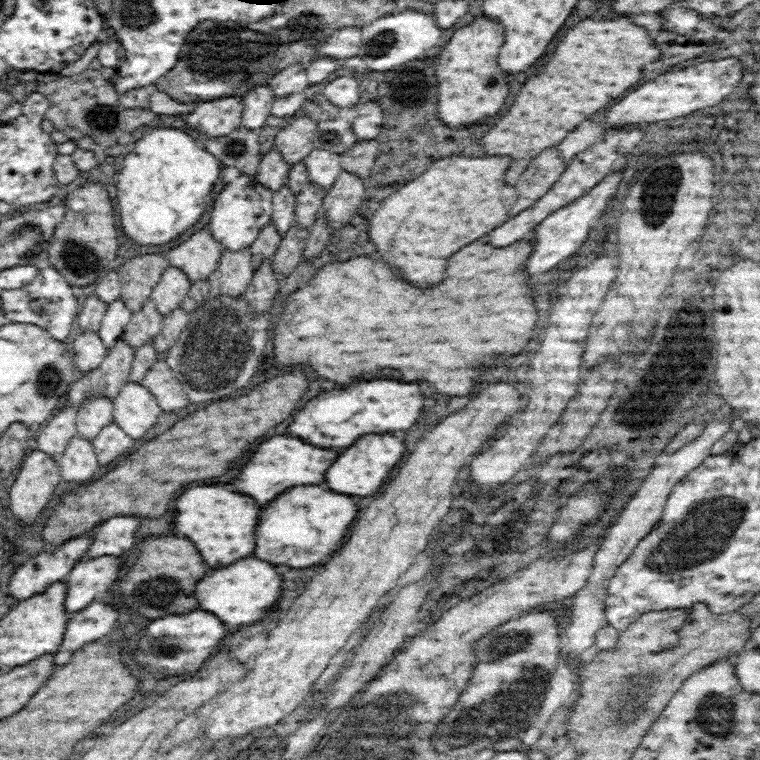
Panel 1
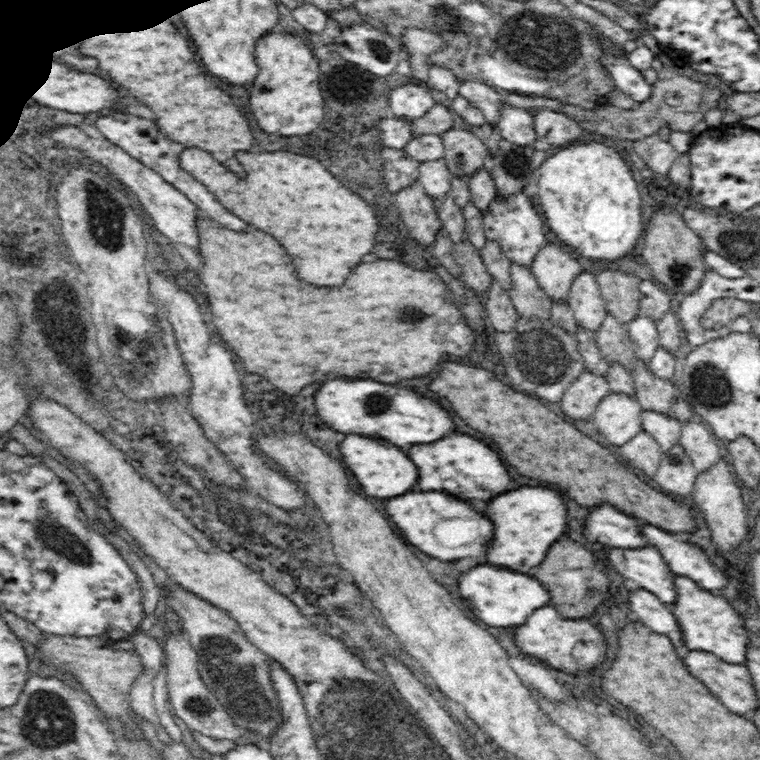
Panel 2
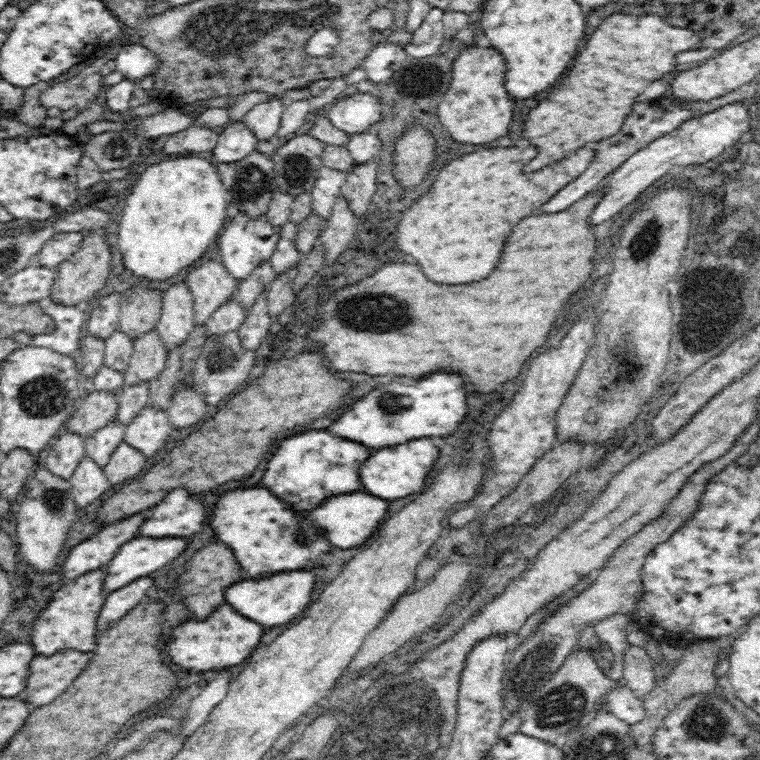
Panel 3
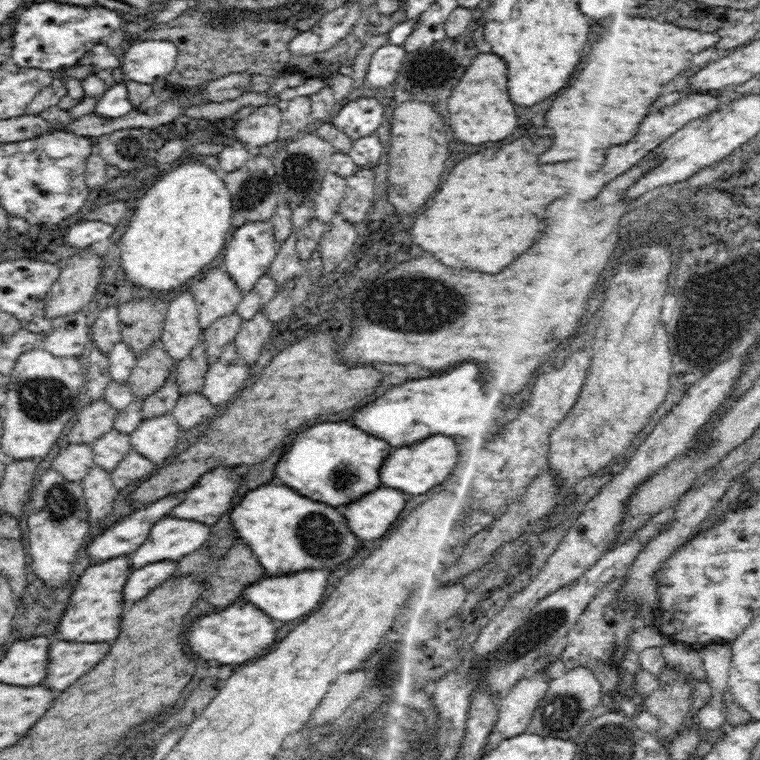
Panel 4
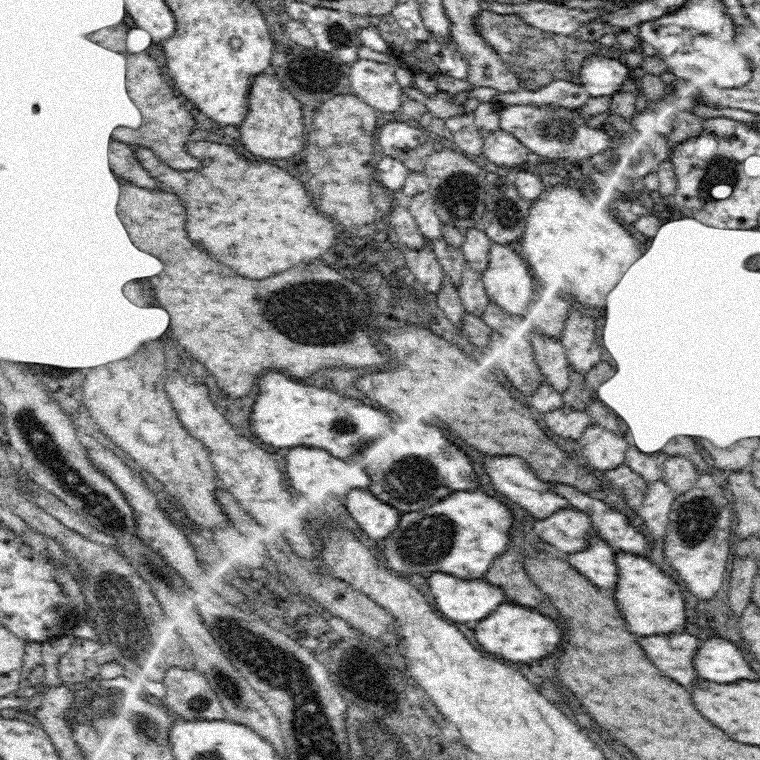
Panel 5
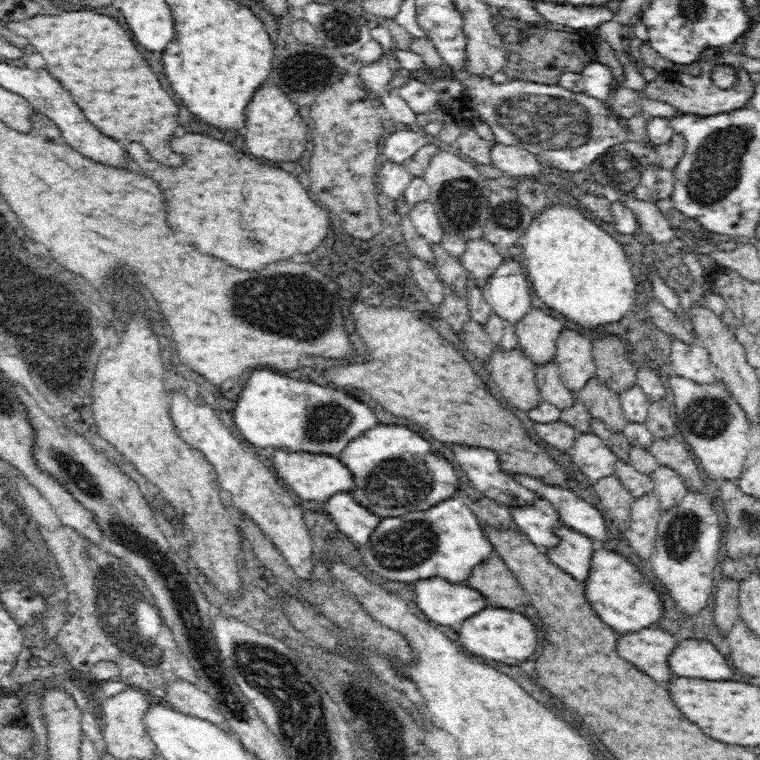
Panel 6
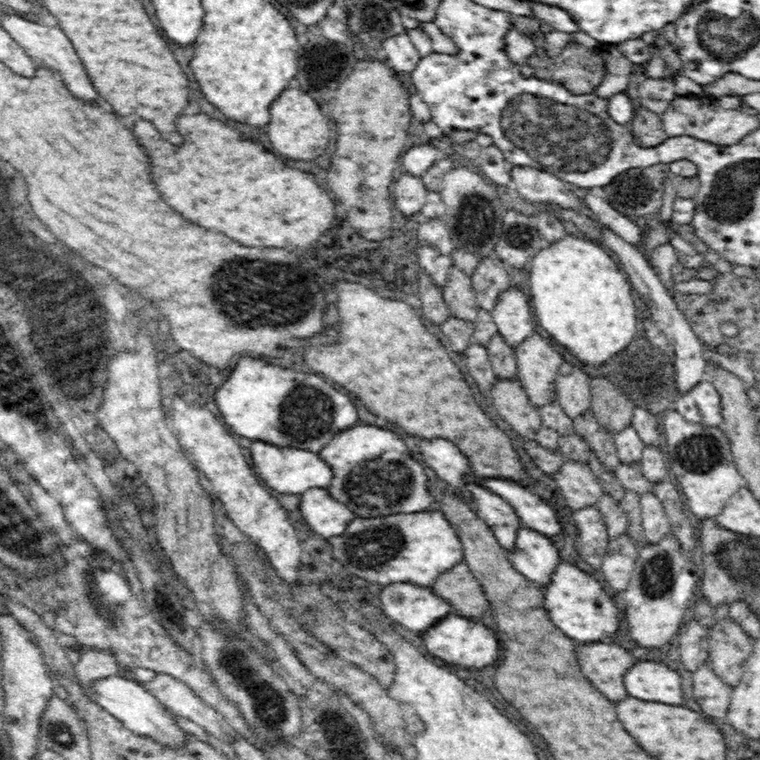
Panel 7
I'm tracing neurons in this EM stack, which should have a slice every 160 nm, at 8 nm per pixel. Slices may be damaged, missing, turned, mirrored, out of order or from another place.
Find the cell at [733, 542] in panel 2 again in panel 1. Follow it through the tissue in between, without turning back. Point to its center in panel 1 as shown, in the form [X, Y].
[33, 488]

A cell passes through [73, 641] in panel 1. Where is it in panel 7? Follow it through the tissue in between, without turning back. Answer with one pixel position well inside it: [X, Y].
[534, 556]

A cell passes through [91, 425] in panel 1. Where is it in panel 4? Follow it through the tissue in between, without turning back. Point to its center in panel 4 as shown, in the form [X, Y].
[108, 451]

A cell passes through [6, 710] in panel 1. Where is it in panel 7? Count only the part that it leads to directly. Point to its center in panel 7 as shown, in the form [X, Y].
[604, 664]

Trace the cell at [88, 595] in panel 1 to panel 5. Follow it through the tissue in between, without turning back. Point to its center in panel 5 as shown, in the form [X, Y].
[567, 532]

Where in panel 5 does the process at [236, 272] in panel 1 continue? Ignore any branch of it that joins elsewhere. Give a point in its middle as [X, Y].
[548, 353]

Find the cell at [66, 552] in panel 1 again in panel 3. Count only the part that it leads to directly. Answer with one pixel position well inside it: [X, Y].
[98, 551]

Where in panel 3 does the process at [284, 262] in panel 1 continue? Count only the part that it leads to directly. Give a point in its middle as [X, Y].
[279, 293]

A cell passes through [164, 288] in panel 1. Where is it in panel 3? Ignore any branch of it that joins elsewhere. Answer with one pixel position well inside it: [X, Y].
[175, 324]

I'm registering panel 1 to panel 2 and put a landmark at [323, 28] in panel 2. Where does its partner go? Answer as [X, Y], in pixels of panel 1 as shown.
[436, 28]

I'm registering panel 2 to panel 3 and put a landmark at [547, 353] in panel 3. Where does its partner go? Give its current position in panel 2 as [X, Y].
[212, 353]

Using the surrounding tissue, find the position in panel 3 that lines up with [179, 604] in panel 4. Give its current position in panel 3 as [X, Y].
[177, 609]

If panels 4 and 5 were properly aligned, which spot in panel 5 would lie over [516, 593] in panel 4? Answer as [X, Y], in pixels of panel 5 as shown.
[244, 584]

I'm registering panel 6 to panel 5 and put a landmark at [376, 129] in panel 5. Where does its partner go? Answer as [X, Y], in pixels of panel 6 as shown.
[379, 126]

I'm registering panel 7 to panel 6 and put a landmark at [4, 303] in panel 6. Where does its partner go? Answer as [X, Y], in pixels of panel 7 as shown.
[13, 268]

